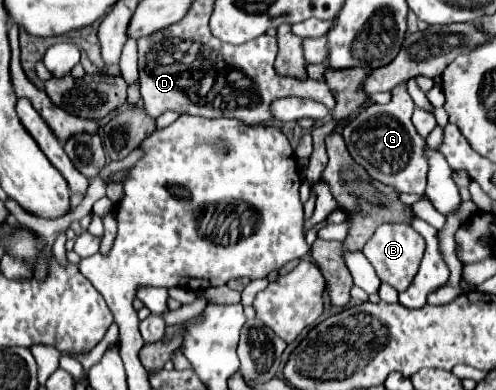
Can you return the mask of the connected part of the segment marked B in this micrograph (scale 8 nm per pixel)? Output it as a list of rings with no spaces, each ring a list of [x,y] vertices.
[[[385,224],[385,226],[379,226],[371,239],[365,244],[363,254],[373,264],[377,276],[383,282],[391,284],[397,292],[403,292],[411,284],[411,278],[415,276],[415,270],[419,268],[419,262],[425,254],[425,240],[409,224],[395,224],[395,226]]]

